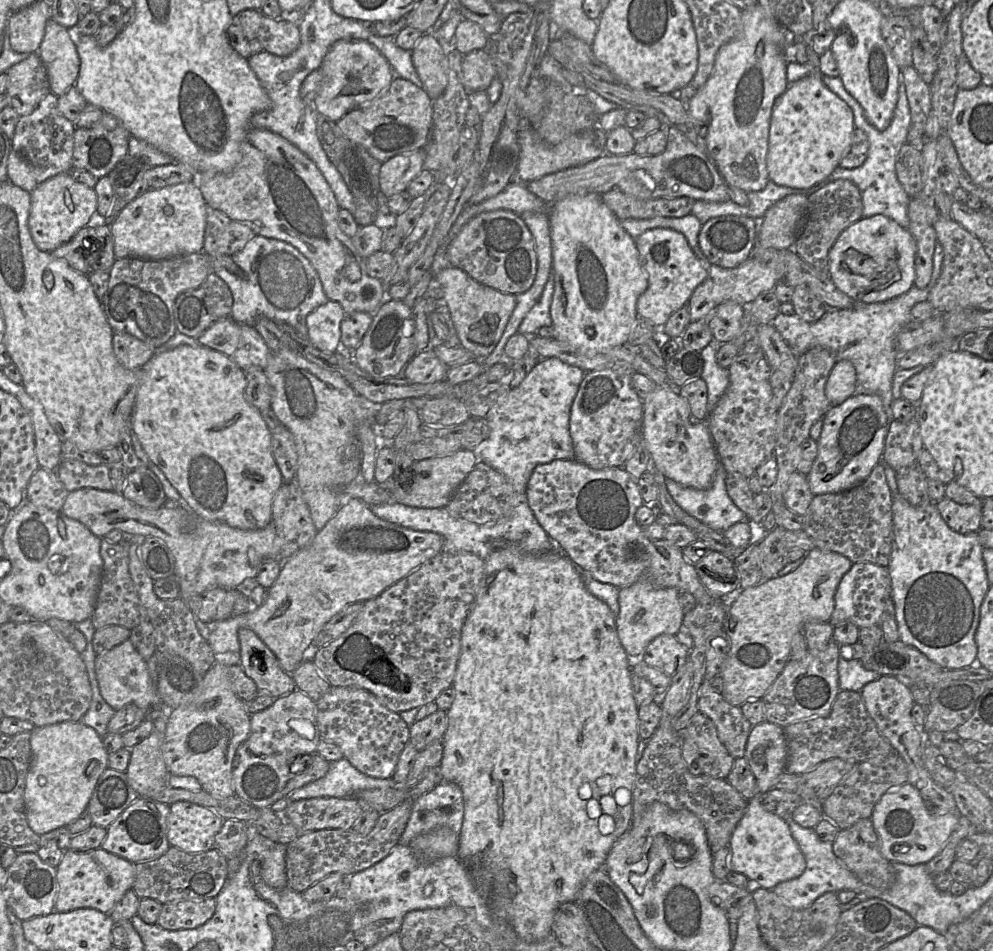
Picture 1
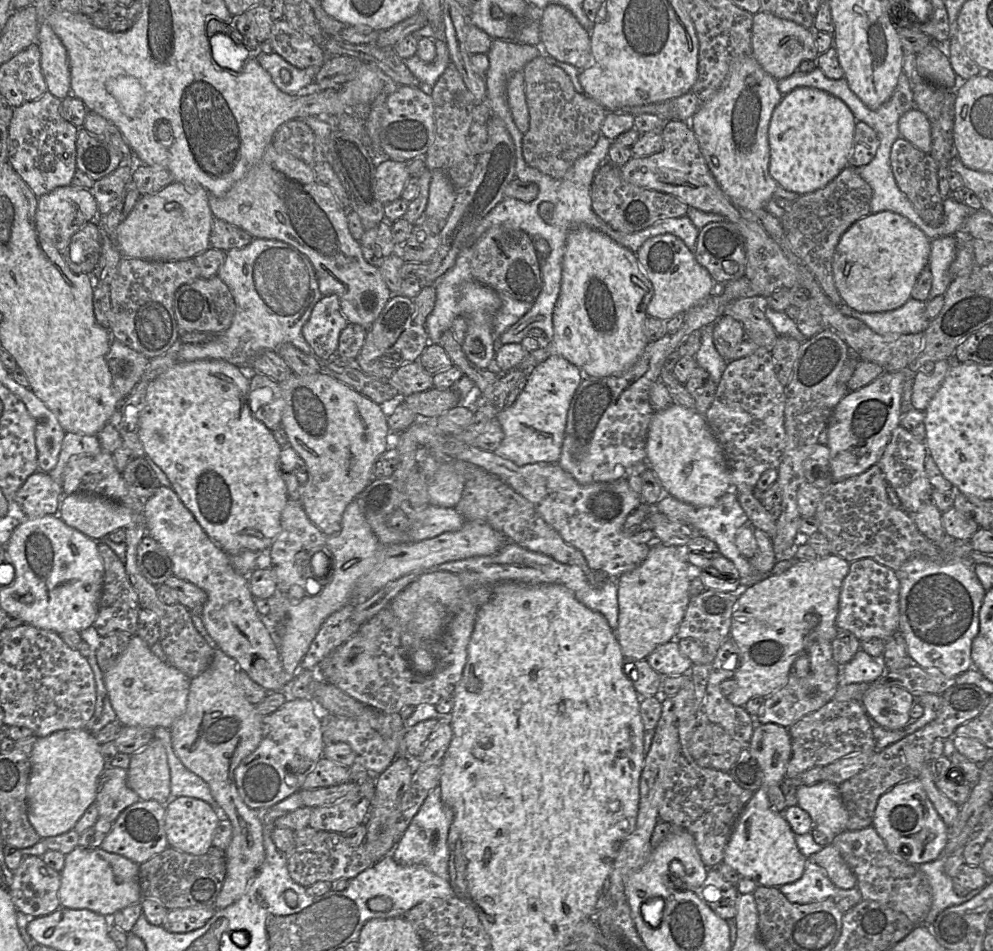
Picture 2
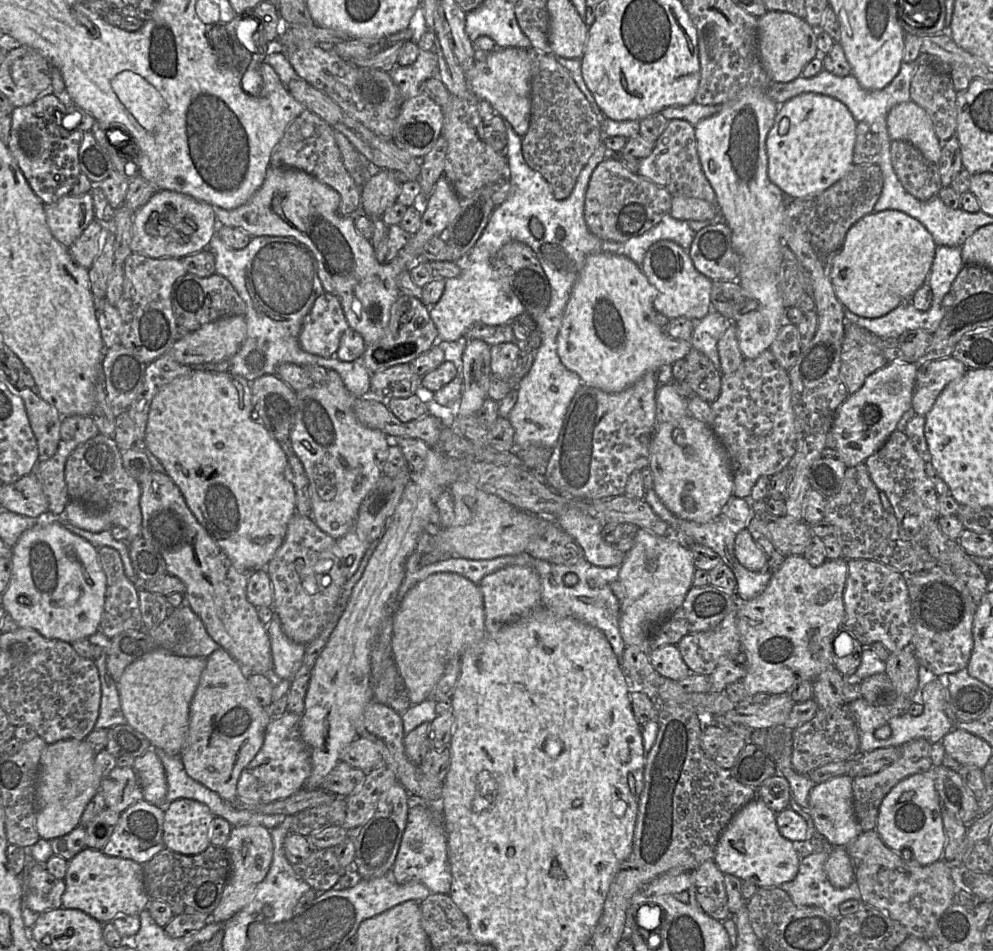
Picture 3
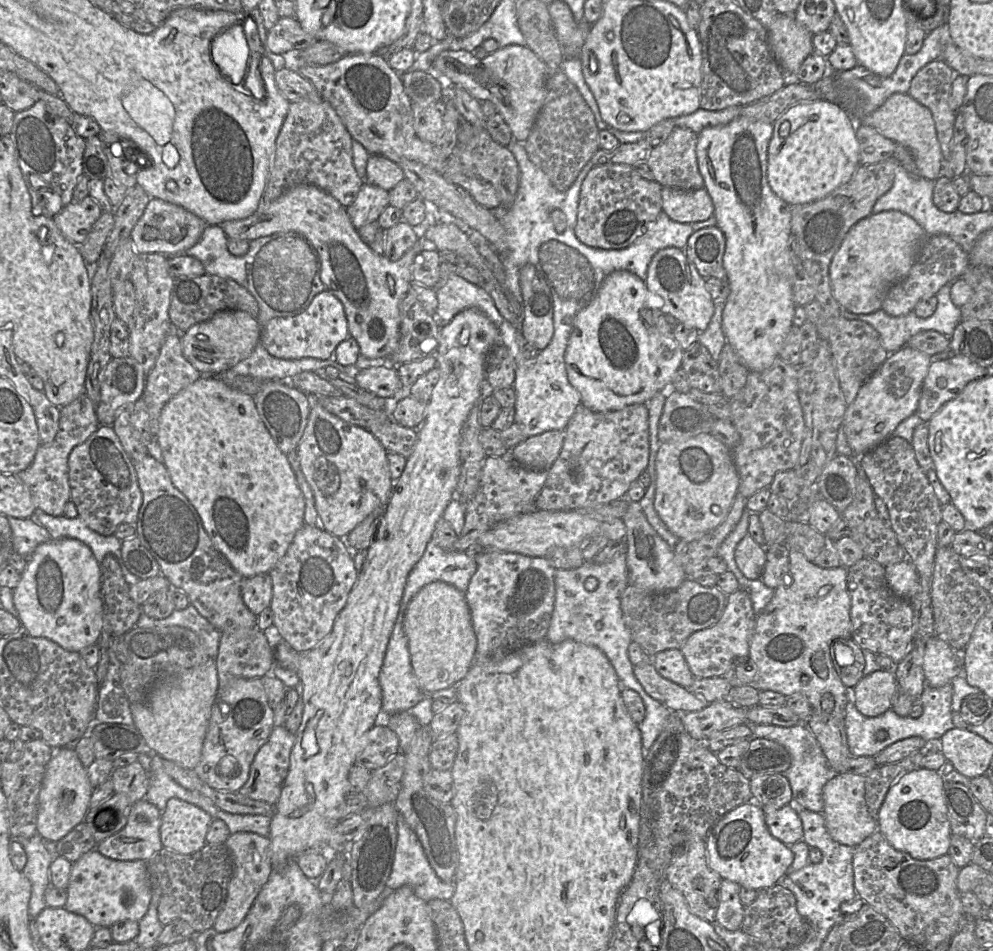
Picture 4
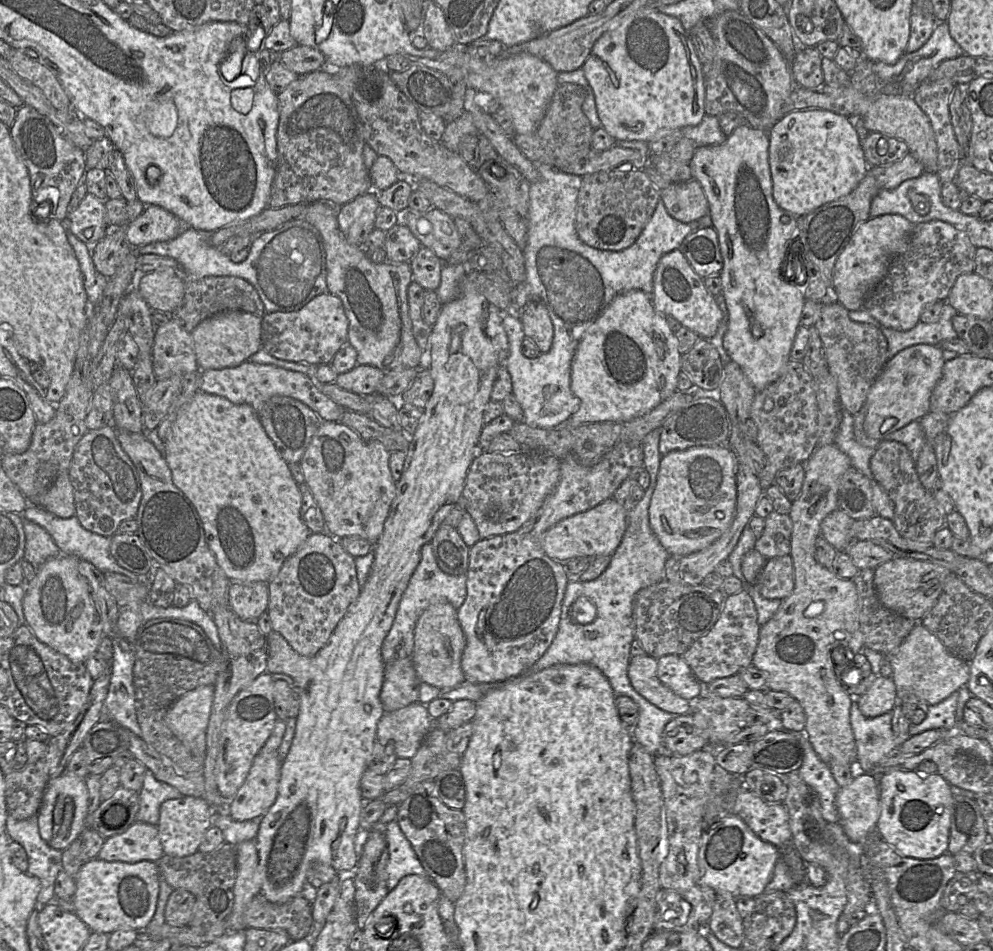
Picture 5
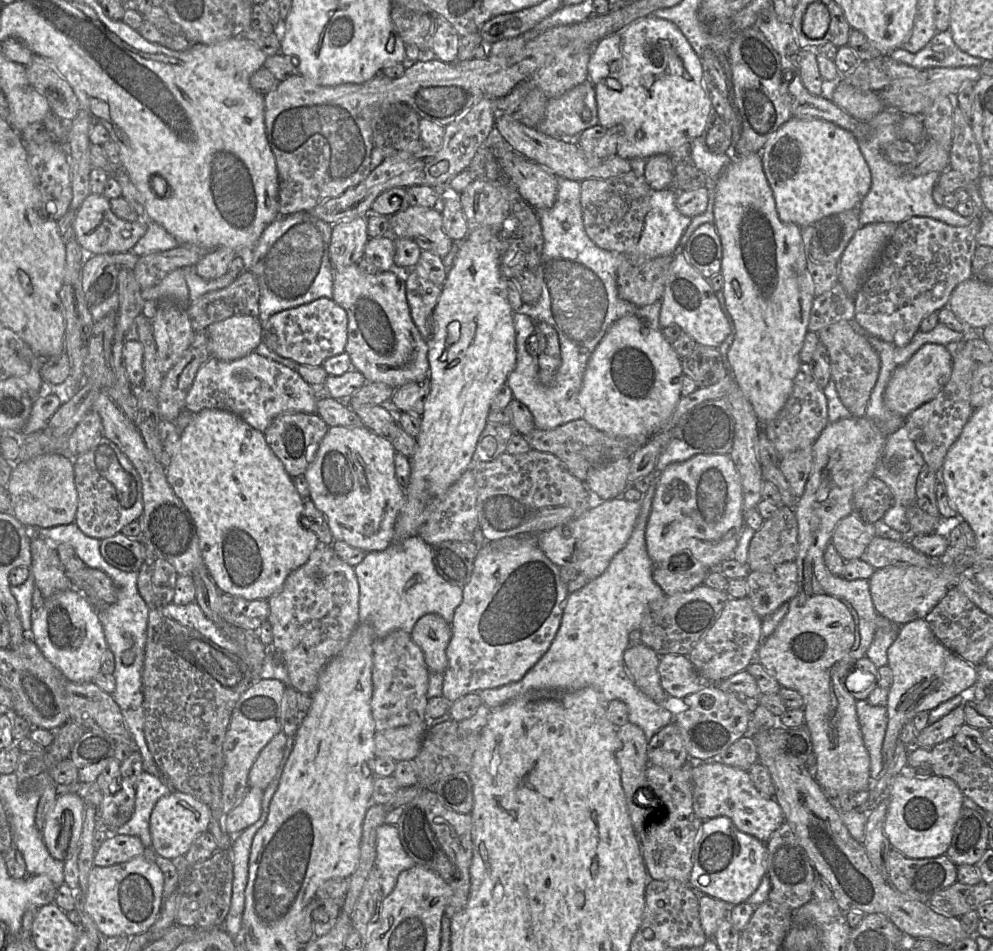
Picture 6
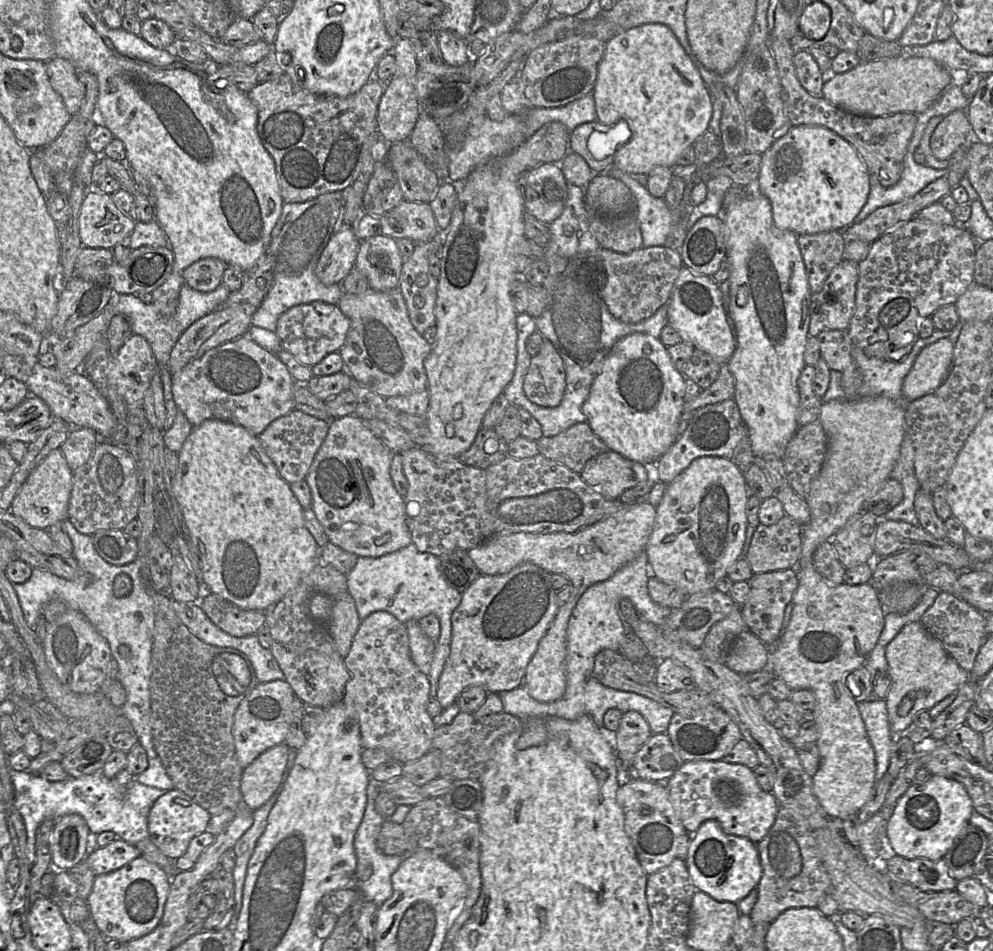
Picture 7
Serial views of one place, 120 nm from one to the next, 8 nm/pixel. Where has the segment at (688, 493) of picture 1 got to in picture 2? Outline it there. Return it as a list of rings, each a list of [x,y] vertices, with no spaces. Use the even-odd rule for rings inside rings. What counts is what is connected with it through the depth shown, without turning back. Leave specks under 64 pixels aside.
[[[729,490],[722,495],[716,504],[708,507],[696,507],[677,500],[676,498],[663,494],[661,499],[656,503],[655,508],[672,521],[679,521],[688,525],[697,535],[706,537],[715,542],[721,554],[731,560],[740,574],[740,584],[750,587],[759,582],[768,575],[759,575],[749,563],[749,559],[743,557],[736,547],[736,533],[743,525],[749,523],[744,510],[742,509],[737,493]]]

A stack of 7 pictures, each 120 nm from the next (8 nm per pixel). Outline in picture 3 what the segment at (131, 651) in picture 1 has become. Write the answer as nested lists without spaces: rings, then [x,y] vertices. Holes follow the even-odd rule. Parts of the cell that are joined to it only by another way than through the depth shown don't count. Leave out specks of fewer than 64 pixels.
[[[158,648],[128,665],[116,683],[127,724],[142,733],[152,748],[180,756],[185,745],[190,704],[198,687],[207,658],[178,656]]]

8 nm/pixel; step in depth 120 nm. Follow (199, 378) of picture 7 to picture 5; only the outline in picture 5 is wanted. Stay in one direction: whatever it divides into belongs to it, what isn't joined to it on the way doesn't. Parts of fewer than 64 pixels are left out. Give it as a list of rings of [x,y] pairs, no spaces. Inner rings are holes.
[[[245,361],[234,368],[202,371],[199,391],[224,397],[233,404],[248,404],[257,413],[273,396],[290,397],[304,403],[322,421],[340,422],[342,413],[345,410],[326,396],[320,390],[319,384],[311,376],[278,366],[257,364],[251,361]]]

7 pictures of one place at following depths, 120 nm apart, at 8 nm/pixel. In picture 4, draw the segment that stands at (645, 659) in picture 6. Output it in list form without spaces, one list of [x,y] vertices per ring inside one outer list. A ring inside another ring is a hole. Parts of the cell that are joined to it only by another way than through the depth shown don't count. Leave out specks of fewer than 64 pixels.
[[[651,660],[634,666],[633,673],[645,692],[661,702],[672,713],[699,711],[708,705],[704,699],[688,688],[662,677]]]

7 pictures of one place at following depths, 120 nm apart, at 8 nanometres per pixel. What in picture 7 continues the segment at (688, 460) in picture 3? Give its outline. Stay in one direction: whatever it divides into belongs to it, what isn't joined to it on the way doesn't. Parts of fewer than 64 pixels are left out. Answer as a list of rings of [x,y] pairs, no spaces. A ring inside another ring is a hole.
[[[702,456],[671,483],[656,507],[656,518],[646,554],[654,576],[676,585],[687,595],[716,589],[717,582],[742,557],[748,526],[746,505],[750,492],[732,459]]]

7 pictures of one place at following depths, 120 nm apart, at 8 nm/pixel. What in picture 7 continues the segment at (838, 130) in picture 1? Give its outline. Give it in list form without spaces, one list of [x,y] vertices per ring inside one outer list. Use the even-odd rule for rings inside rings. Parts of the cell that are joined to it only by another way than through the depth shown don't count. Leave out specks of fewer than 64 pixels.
[[[813,125],[792,126],[763,154],[755,184],[771,203],[774,226],[797,235],[842,231],[854,223],[870,192],[869,172],[856,149],[834,131]]]

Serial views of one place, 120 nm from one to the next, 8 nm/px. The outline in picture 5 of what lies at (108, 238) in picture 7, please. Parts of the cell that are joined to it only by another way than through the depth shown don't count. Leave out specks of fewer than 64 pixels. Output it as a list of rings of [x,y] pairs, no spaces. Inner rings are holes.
[[[87,193],[77,209],[67,214],[65,226],[90,250],[110,231],[107,225],[105,203]],[[146,205],[142,214],[127,225],[126,237],[130,246],[135,249],[154,242],[170,241],[186,227],[167,210],[156,205]],[[93,229],[92,237],[87,239],[84,230]]]

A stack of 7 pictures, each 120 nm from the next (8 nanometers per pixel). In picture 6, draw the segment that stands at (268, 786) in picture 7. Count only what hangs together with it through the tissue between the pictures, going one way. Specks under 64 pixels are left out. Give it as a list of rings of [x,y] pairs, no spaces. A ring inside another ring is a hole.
[[[281,730],[260,751],[249,773],[249,787],[258,787],[264,791],[269,786],[277,773],[286,742],[287,735]]]

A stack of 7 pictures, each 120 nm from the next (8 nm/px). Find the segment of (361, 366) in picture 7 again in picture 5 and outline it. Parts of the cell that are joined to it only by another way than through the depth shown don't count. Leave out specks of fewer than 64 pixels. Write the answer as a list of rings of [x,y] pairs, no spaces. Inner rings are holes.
[[[312,202],[307,204],[298,219],[314,226],[322,239],[326,284],[329,293],[343,303],[349,320],[347,342],[357,352],[357,364],[373,366],[384,373],[395,369],[422,368],[426,355],[413,336],[408,314],[407,290],[413,281],[410,262],[372,262],[362,247],[351,245],[343,236],[337,222],[339,208],[332,202]]]

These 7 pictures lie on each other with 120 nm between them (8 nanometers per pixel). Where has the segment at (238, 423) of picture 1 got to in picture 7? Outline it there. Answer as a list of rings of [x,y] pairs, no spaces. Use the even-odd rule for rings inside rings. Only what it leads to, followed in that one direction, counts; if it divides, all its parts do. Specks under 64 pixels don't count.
[[[217,419],[194,427],[178,454],[172,489],[199,557],[203,583],[212,594],[244,610],[265,611],[320,563],[320,548],[304,525],[304,509],[264,451],[258,436]]]

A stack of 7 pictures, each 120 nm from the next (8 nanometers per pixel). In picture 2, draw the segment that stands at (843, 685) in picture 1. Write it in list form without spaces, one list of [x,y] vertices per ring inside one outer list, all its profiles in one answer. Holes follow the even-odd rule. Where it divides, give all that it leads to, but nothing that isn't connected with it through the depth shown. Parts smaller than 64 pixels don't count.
[[[862,649],[841,667],[842,683],[872,683],[886,672],[883,656],[882,659],[876,659]]]

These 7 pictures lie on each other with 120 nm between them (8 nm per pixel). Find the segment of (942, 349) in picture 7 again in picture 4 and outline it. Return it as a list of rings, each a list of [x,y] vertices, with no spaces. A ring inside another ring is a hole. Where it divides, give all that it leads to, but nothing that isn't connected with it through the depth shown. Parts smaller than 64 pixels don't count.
[[[904,346],[889,354],[876,372],[861,386],[854,401],[847,405],[843,427],[847,442],[857,456],[862,456],[893,435],[897,425],[916,413],[921,387],[931,357]]]

